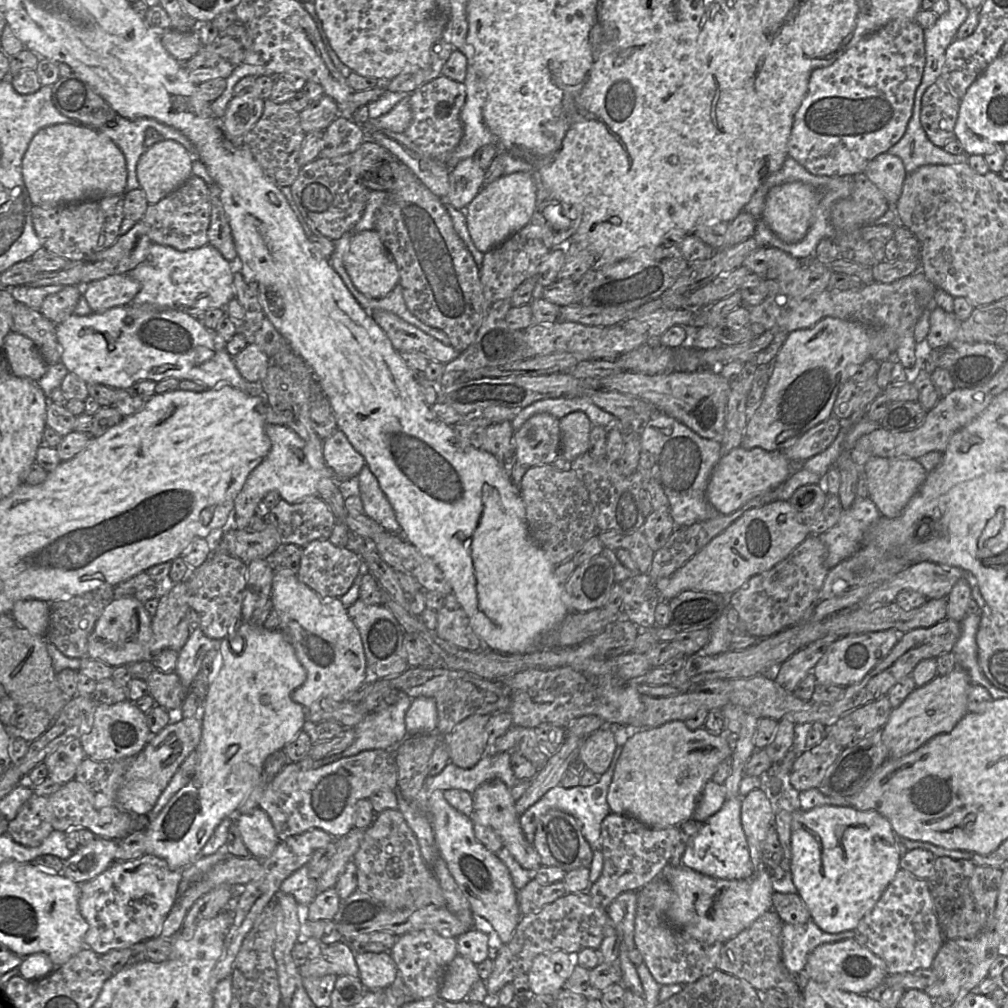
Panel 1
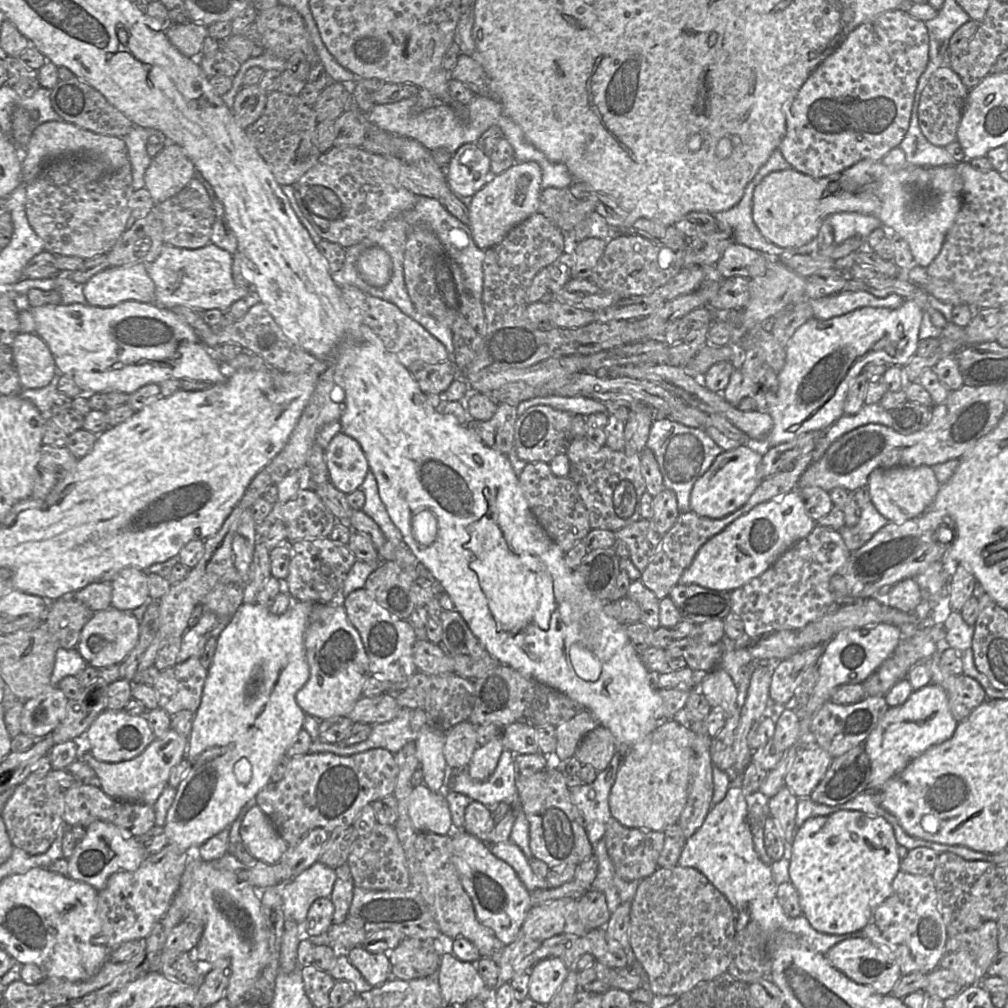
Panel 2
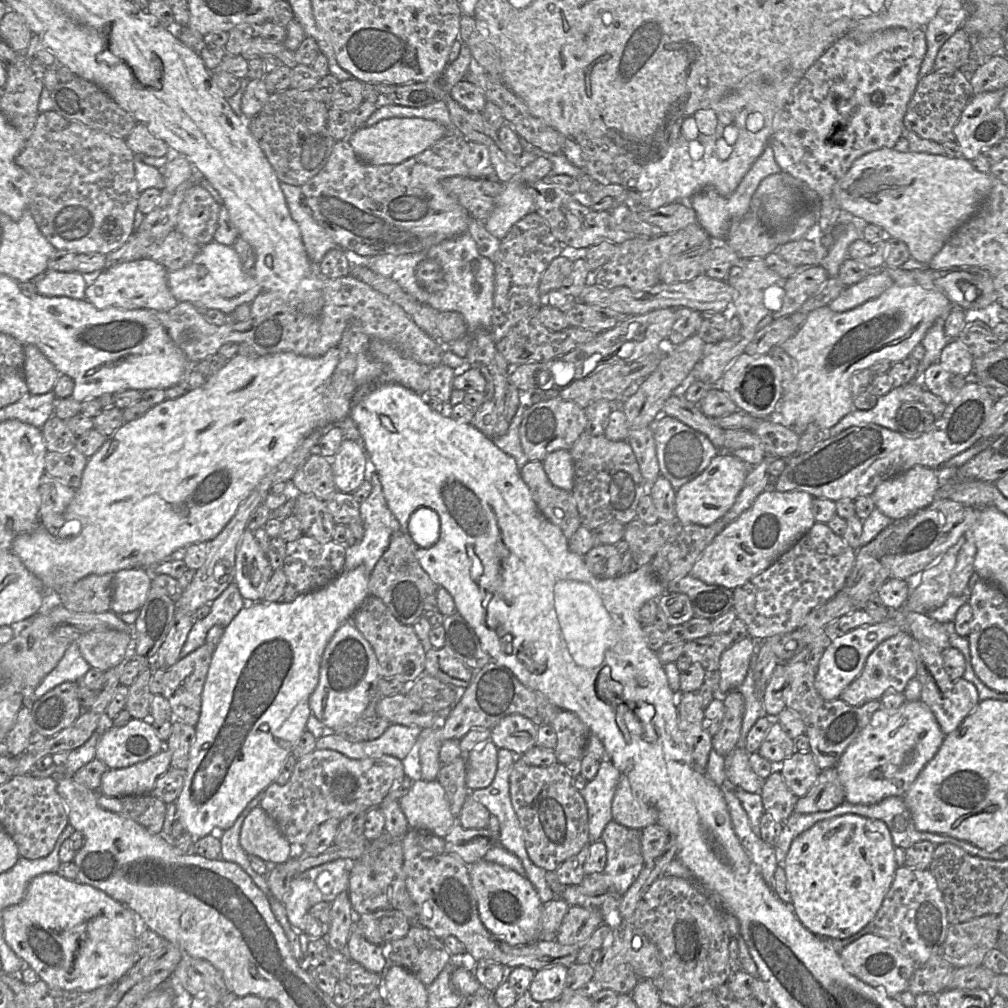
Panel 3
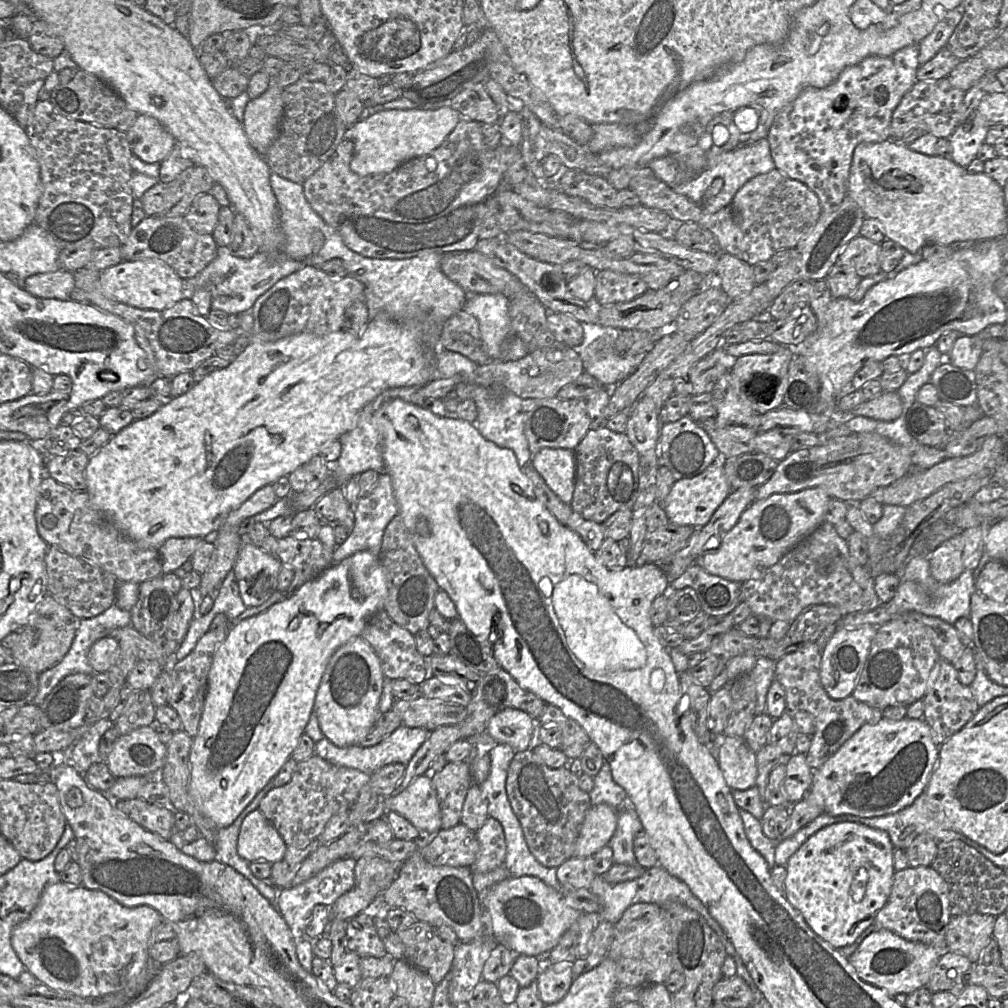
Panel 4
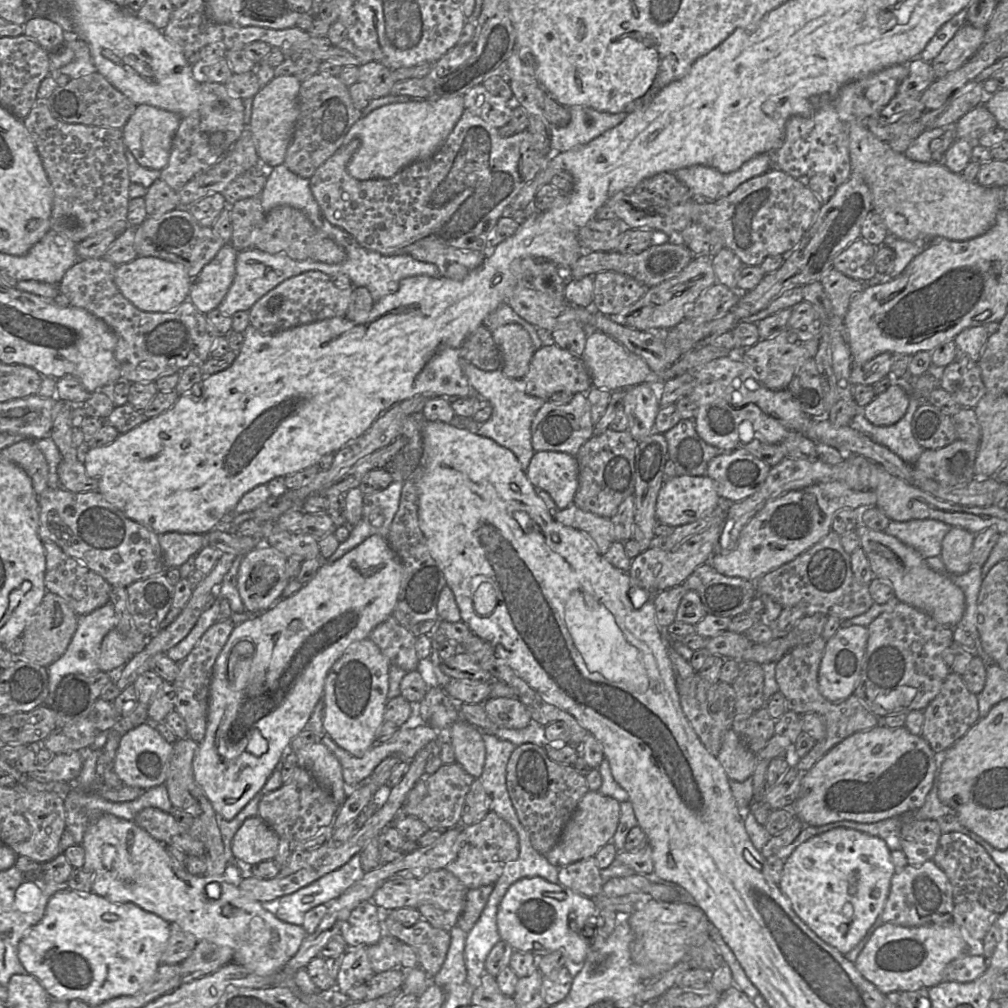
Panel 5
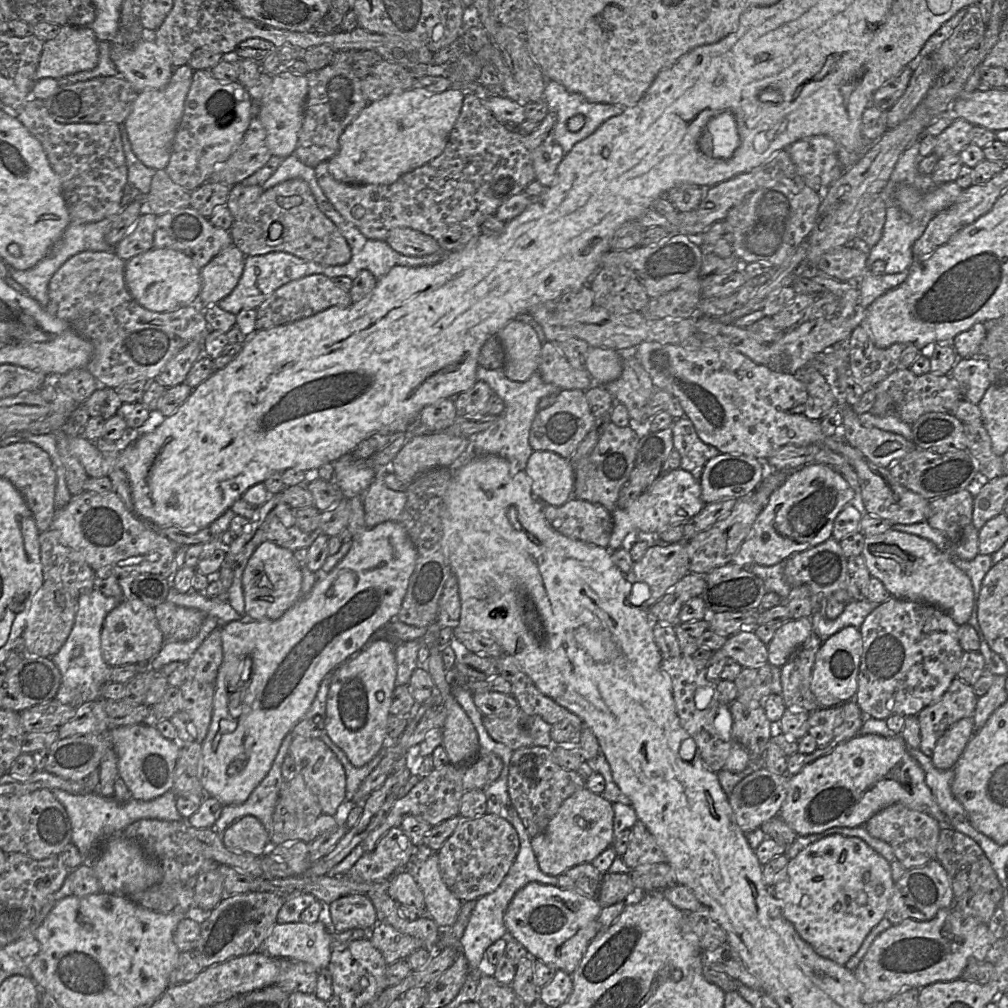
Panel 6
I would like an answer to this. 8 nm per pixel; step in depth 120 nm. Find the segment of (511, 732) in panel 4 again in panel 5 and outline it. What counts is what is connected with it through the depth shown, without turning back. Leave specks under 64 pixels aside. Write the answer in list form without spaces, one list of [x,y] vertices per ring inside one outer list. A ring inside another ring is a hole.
[[[488,698],[482,705],[489,719],[500,728],[523,729],[531,723],[529,711],[517,698]]]

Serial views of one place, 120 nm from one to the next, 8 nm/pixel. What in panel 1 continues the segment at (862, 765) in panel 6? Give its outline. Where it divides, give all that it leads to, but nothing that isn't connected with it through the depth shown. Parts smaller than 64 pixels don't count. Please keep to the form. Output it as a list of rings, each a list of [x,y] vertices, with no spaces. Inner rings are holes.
[[[959,667],[946,675],[937,675],[932,681],[916,687],[897,708],[893,708],[888,721],[882,727],[882,741],[887,749],[887,759],[898,759],[916,751],[932,738],[950,733],[968,713],[968,690],[972,682],[968,674]]]

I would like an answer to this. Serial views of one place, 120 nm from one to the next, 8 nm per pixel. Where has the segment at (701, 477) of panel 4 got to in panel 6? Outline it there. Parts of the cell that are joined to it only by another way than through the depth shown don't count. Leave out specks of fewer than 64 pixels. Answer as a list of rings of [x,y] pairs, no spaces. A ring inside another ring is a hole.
[[[680,468],[667,472],[627,508],[617,507],[611,513],[613,529],[608,549],[613,552],[621,548],[627,535],[632,532],[659,534],[677,525],[686,524],[691,518],[698,515],[704,506],[700,481],[696,480],[691,473]]]

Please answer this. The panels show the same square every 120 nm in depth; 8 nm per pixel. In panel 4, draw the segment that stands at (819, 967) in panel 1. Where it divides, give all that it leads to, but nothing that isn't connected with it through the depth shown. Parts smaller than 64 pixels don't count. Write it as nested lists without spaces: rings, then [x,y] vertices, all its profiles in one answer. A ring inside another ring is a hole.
[[[882,929],[867,936],[847,960],[862,980],[894,997],[898,994],[908,995],[926,987],[938,960],[948,951],[945,939],[944,944],[926,945],[906,940],[889,930]]]

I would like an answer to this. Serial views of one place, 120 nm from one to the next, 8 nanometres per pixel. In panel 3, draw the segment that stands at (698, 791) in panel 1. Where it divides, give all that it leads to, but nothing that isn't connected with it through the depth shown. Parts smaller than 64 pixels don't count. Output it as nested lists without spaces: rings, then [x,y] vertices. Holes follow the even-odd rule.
[[[621,775],[612,800],[612,818],[620,825],[642,831],[657,824],[658,813],[633,793],[628,778]]]

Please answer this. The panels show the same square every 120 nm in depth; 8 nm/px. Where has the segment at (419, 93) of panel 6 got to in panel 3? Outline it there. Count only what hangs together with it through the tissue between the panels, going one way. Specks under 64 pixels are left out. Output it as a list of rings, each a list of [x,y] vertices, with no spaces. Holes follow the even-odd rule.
[[[389,118],[370,127],[354,131],[348,142],[358,159],[370,165],[400,164],[423,152],[447,135],[444,126],[433,120],[422,118]]]

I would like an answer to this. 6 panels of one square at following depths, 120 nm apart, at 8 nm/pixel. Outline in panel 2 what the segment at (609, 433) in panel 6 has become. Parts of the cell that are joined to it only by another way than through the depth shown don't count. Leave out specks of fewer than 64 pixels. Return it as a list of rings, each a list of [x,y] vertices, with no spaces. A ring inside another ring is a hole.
[[[584,436],[572,439],[567,456],[570,462],[569,477],[587,509],[591,529],[616,532],[641,520],[640,504],[646,484],[639,454],[614,451],[606,445],[597,446]]]

